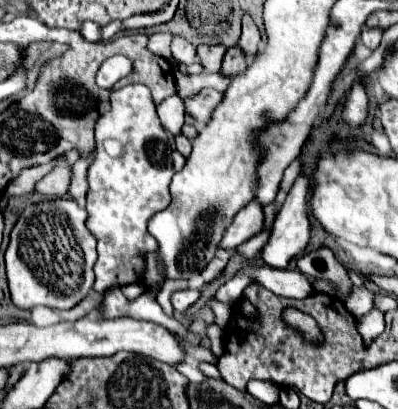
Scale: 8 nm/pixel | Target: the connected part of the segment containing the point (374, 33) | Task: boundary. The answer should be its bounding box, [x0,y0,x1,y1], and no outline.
[360,29,382,49]

